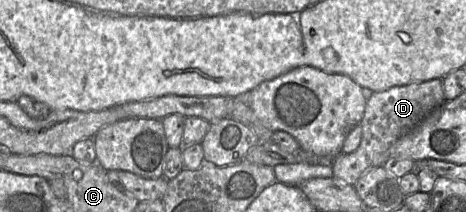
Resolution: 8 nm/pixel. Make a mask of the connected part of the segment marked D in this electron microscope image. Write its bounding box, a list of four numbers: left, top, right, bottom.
[331,78,444,185]

